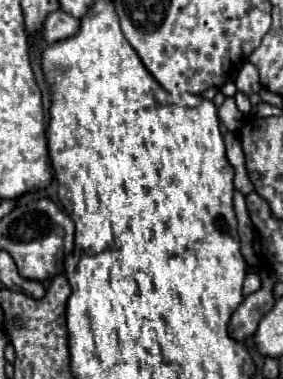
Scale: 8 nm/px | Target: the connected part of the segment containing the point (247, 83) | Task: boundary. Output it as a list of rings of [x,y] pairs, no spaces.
[[[246,61],[246,63],[242,65],[242,69],[238,71],[236,87],[238,87],[238,91],[242,91],[242,93],[248,95],[248,97],[260,91],[260,77],[258,77],[258,73],[256,73],[256,67],[254,67],[250,61]]]

